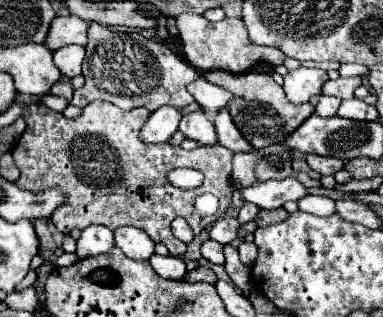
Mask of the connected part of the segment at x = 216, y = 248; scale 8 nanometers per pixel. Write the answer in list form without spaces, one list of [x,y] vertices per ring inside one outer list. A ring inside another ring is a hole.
[[[207,239],[203,245],[201,245],[201,255],[207,259],[207,261],[211,261],[211,263],[219,263],[219,265],[223,265],[223,245],[221,243],[217,243],[217,241],[211,241],[211,239]]]

